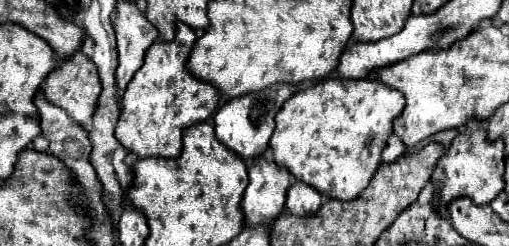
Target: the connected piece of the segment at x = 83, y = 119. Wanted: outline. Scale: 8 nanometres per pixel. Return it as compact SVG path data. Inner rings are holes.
M81 51L69 55L67 59L63 59L57 69L53 69L43 85L43 93L45 99L61 109L65 109L77 123L81 123L83 127L91 127L93 123L93 115L95 115L95 107L97 107L97 99L101 93L101 81L97 75L97 67L93 67L93 61L83 55Z

